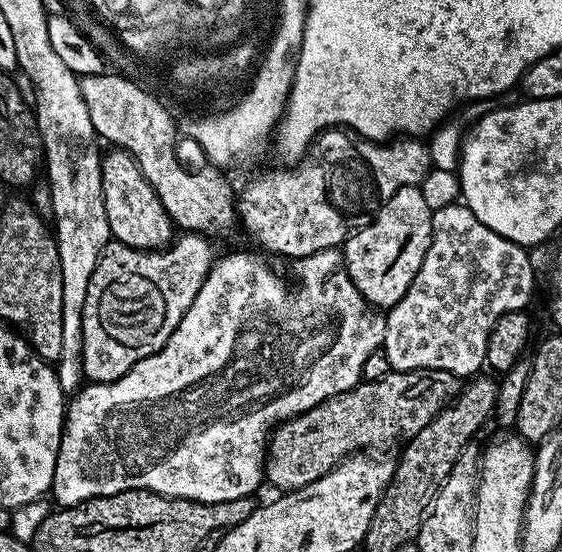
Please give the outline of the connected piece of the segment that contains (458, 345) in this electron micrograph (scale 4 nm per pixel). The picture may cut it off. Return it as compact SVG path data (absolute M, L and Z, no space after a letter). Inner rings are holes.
M463 203L434 209L431 247L427 247L427 255L423 255L423 263L419 267L415 279L411 279L411 287L407 287L407 295L403 295L403 299L399 299L399 303L395 303L392 309L388 310L386 316L386 337L383 351L389 360L390 370L398 373L409 373L412 369L438 369L453 373L462 379L469 379L480 374L489 355L489 336L493 334L493 329L499 323L499 319L508 313L520 314L524 310L521 308L533 297L533 261L525 253L528 253L526 246L516 245L511 239L491 231L491 227L479 223L477 216Z

